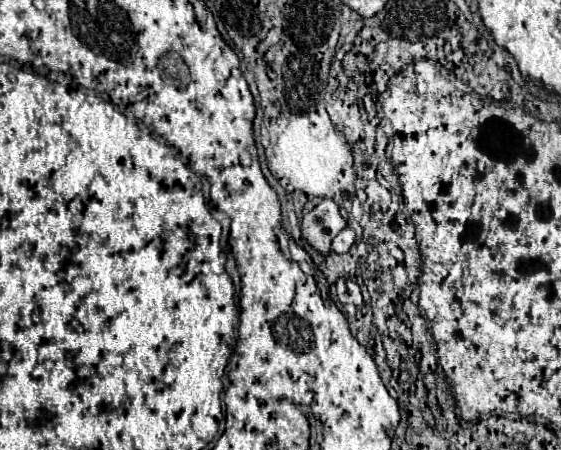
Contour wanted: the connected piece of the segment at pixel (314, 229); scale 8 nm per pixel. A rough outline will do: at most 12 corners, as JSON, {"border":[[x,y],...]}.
{"border":[[332,199],[302,219],[302,237],[330,255],[332,239],[346,227]]}

